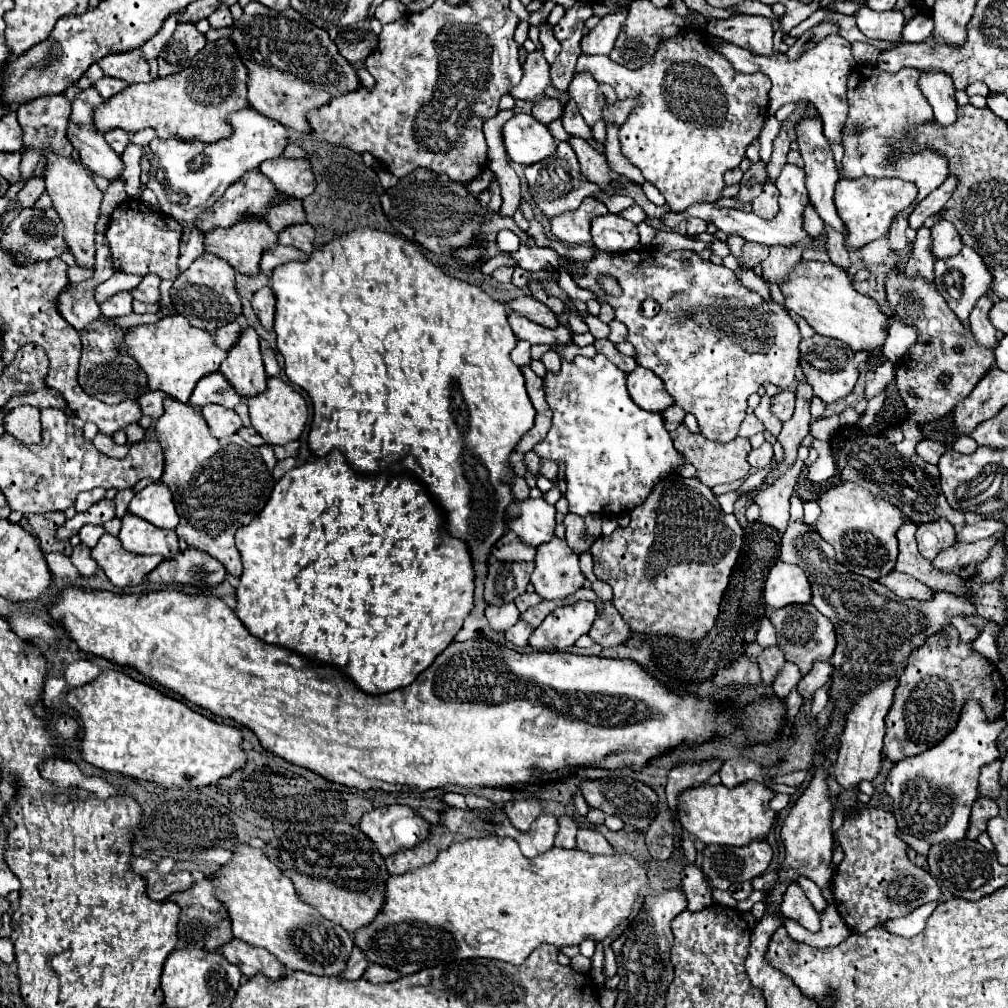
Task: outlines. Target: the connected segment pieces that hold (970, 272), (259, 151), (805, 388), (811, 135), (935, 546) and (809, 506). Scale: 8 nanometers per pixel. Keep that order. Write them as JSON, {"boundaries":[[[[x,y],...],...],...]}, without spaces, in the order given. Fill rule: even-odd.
{"boundaries":[[[[968,245],[962,247],[962,251],[954,257],[938,259],[934,265],[934,273],[936,273],[934,285],[936,285],[938,293],[946,299],[946,303],[952,307],[952,311],[958,315],[958,319],[962,319],[962,323],[966,323],[968,313],[978,303],[978,299],[990,291],[992,279],[994,279],[988,265],[982,261],[982,257]],[[952,269],[960,271],[964,277],[958,297],[952,297],[948,293],[948,287],[944,281],[946,273],[950,273]]],[[[253,108],[242,109],[228,117],[234,129],[234,135],[222,139],[218,143],[198,143],[198,141],[182,141],[182,139],[160,139],[154,137],[150,141],[150,149],[154,153],[152,167],[164,171],[164,175],[150,175],[148,187],[158,197],[162,211],[174,217],[182,225],[180,239],[180,261],[178,267],[188,269],[190,263],[204,253],[204,233],[196,227],[196,219],[200,213],[210,209],[224,191],[238,181],[244,173],[258,169],[262,161],[276,159],[284,151],[288,143],[286,127]]],[[[800,381],[798,389],[796,389],[796,411],[792,415],[790,421],[784,423],[780,435],[778,435],[778,443],[786,449],[784,451],[784,459],[768,473],[768,477],[764,479],[764,483],[760,487],[754,487],[750,491],[746,491],[744,495],[738,497],[736,501],[736,509],[744,509],[752,497],[756,497],[760,491],[764,491],[766,487],[770,487],[778,477],[782,477],[786,473],[786,469],[796,461],[796,451],[800,447],[800,441],[808,435],[810,431],[810,399],[812,399],[812,389],[806,381]]],[[[818,115],[814,117],[802,117],[796,125],[796,137],[798,137],[798,145],[800,145],[800,153],[802,153],[802,159],[804,159],[804,171],[806,171],[806,189],[810,193],[810,201],[812,201],[812,207],[816,209],[816,213],[822,217],[824,223],[832,225],[836,231],[844,233],[844,225],[842,225],[842,219],[838,217],[836,213],[836,207],[834,207],[834,185],[836,181],[840,179],[838,171],[836,171],[836,165],[834,165],[834,159],[832,159],[832,149],[830,149],[830,143],[826,141],[824,137],[824,129],[822,129],[822,121]]],[[[938,519],[932,523],[918,525],[916,541],[918,541],[918,549],[922,557],[932,561],[942,549],[948,549],[950,545],[954,545],[956,531],[946,519]]],[[[806,501],[804,503],[804,521],[814,525],[816,519],[818,519],[818,513],[820,513],[820,505],[816,501]]]]}

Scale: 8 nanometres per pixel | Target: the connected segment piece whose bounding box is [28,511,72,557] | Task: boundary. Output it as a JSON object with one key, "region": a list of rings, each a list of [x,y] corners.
{"region":[[[48,511],[48,513],[42,513],[42,515],[28,515],[28,523],[34,529],[36,537],[40,539],[40,545],[42,545],[44,553],[58,551],[58,553],[64,553],[64,555],[70,557],[70,553],[72,553],[70,543],[54,539],[56,529],[64,521],[66,521],[66,515],[62,511]]]}

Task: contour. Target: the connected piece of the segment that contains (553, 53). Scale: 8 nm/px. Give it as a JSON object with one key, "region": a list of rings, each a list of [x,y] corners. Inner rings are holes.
{"region":[[[542,21],[538,25],[538,29],[540,29],[540,43],[542,43],[544,57],[546,57],[548,63],[554,63],[558,53],[560,53],[560,49],[562,49],[560,41],[554,37],[554,27],[548,21]]]}

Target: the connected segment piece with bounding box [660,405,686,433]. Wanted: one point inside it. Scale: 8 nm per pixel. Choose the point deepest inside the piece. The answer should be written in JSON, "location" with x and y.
{"location":[673,415]}

